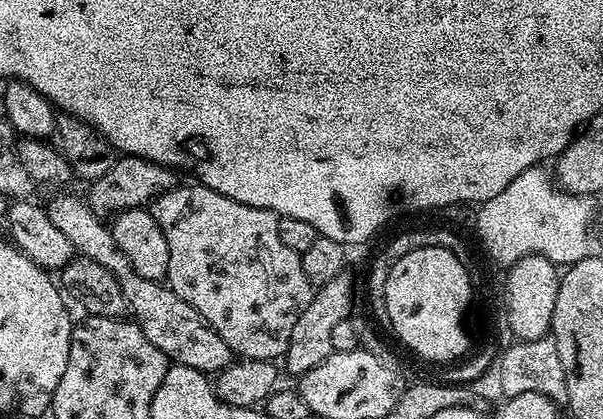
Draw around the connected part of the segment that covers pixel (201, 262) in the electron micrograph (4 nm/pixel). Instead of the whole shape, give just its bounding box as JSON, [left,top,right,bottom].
[151,183,315,361]

